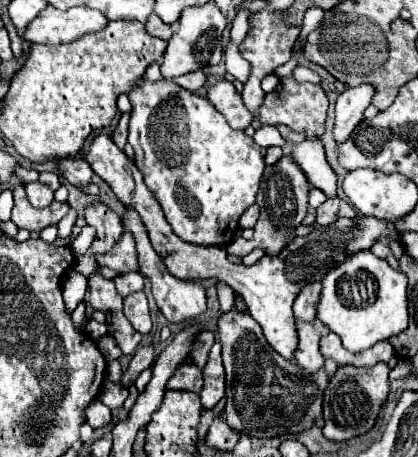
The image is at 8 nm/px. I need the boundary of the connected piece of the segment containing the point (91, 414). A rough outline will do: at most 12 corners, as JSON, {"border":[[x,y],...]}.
{"border":[[98,399],[86,410],[92,428],[102,428],[111,419],[111,410]]}

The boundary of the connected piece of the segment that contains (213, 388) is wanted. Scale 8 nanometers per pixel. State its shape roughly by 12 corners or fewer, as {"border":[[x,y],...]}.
{"border":[[216,342],[202,370],[202,406],[212,410],[226,388],[220,350]]}

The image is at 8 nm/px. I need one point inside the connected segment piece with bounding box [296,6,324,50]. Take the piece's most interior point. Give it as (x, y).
(312, 18)

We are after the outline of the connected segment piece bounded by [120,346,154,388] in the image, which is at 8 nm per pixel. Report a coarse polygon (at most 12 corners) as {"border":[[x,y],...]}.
{"border":[[152,346],[136,350],[120,384],[124,388],[152,366]]}

